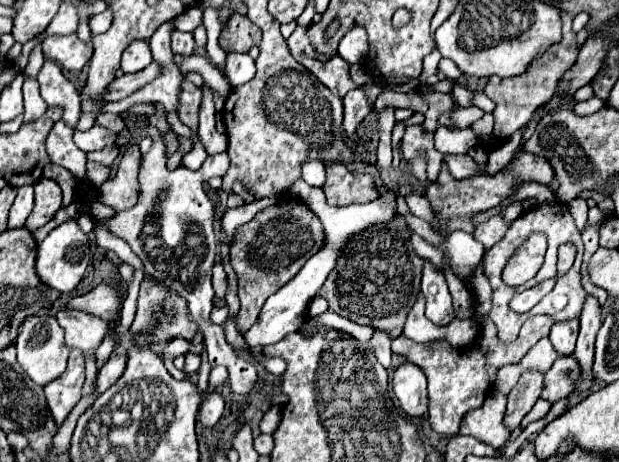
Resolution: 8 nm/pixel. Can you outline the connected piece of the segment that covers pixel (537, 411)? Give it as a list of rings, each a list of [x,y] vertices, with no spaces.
[[[540,399],[534,407],[532,407],[532,411],[524,417],[524,421],[522,421],[522,427],[526,427],[528,423],[532,423],[532,421],[538,421],[538,419],[542,419],[542,417],[546,417],[546,413],[550,411],[550,405],[548,405],[548,401],[544,401],[544,399]]]

